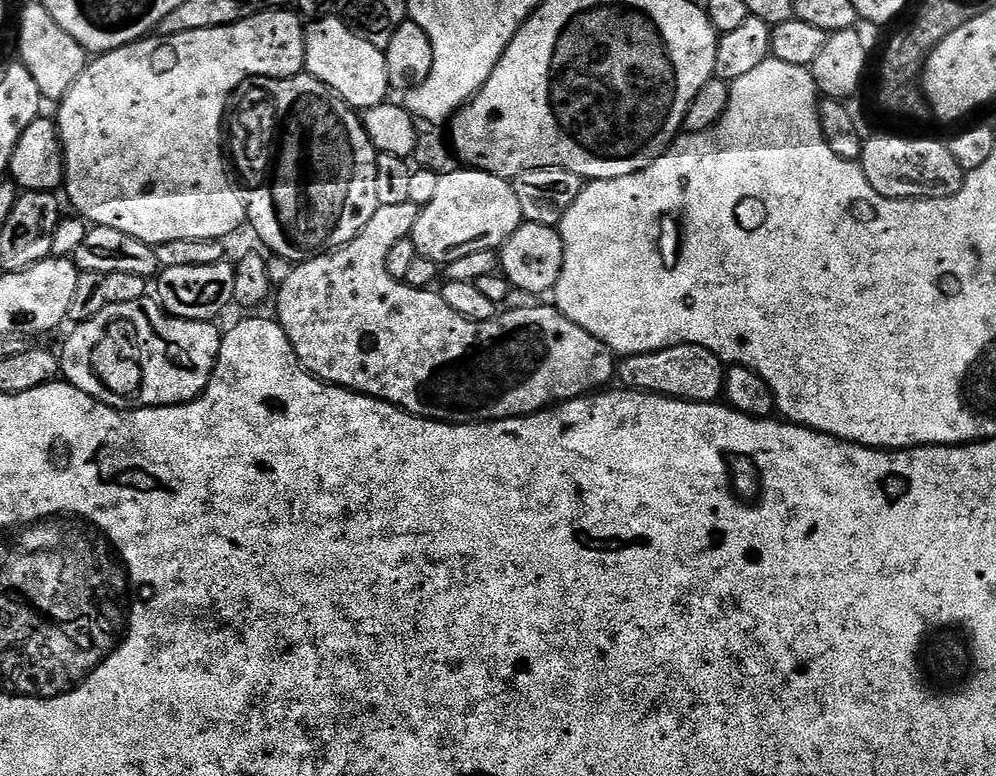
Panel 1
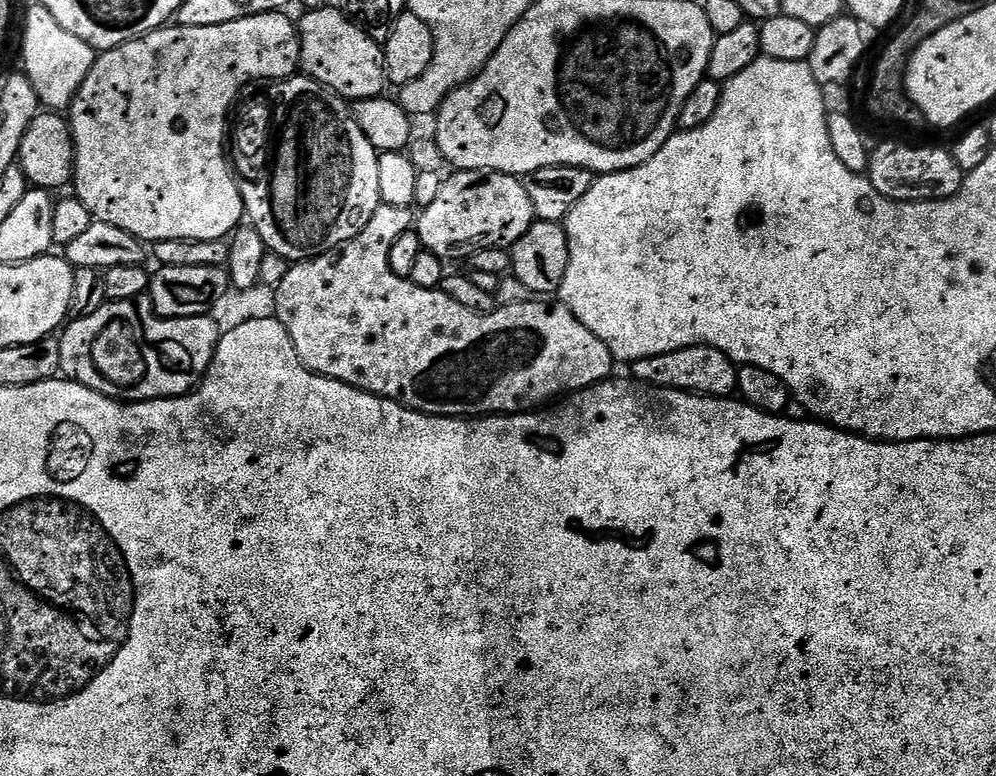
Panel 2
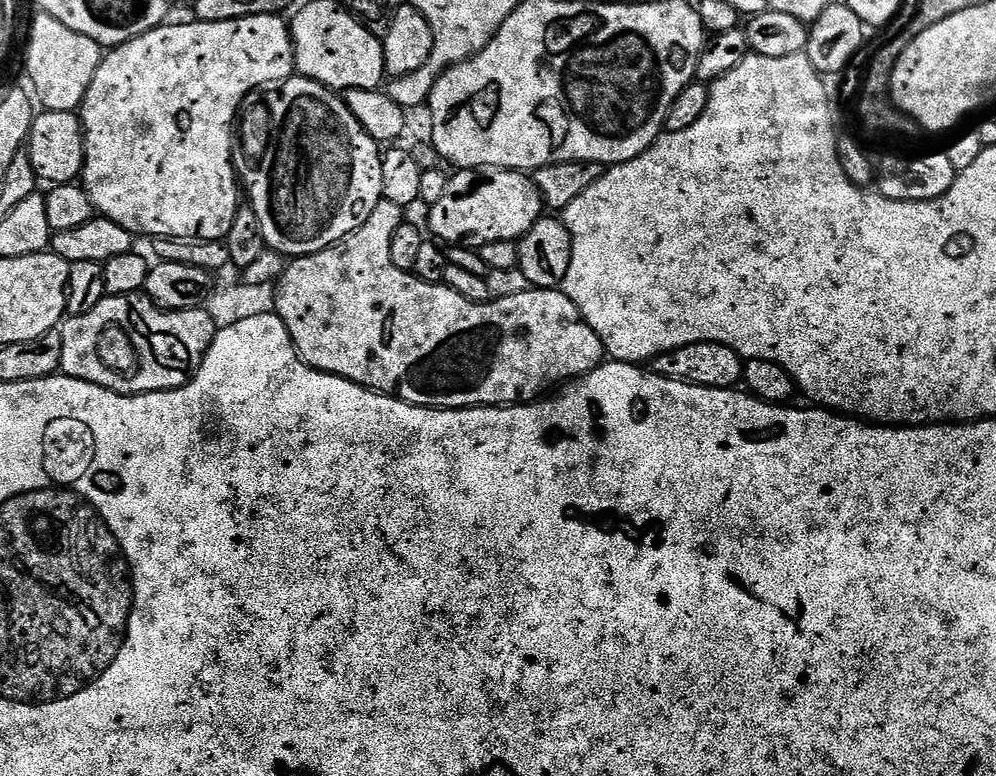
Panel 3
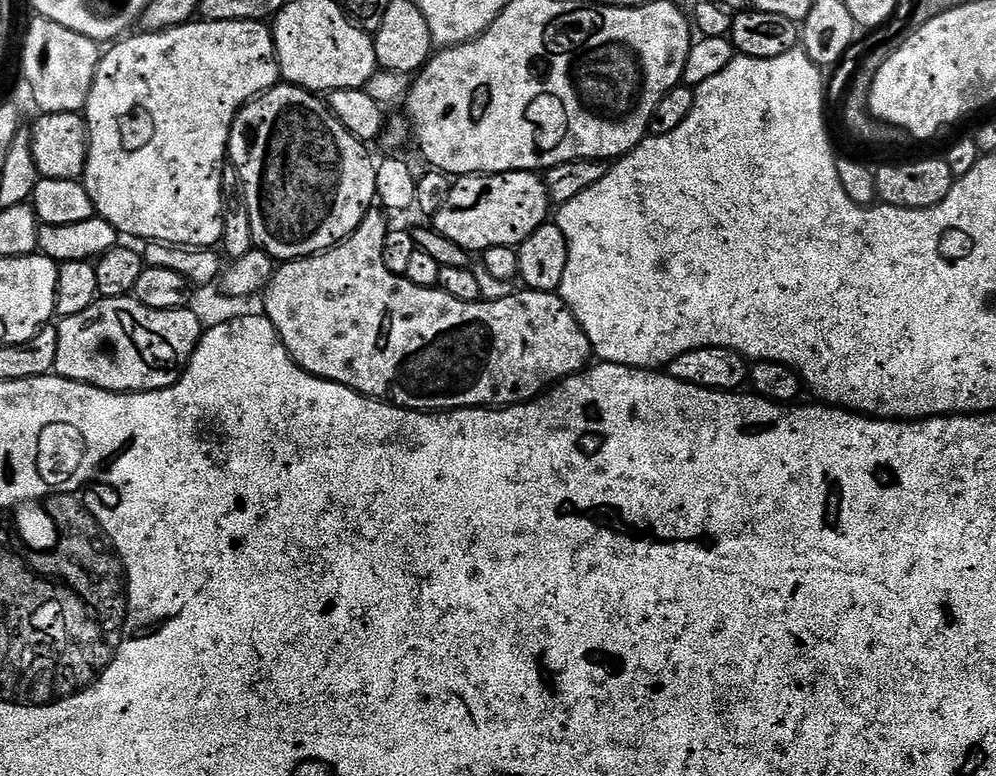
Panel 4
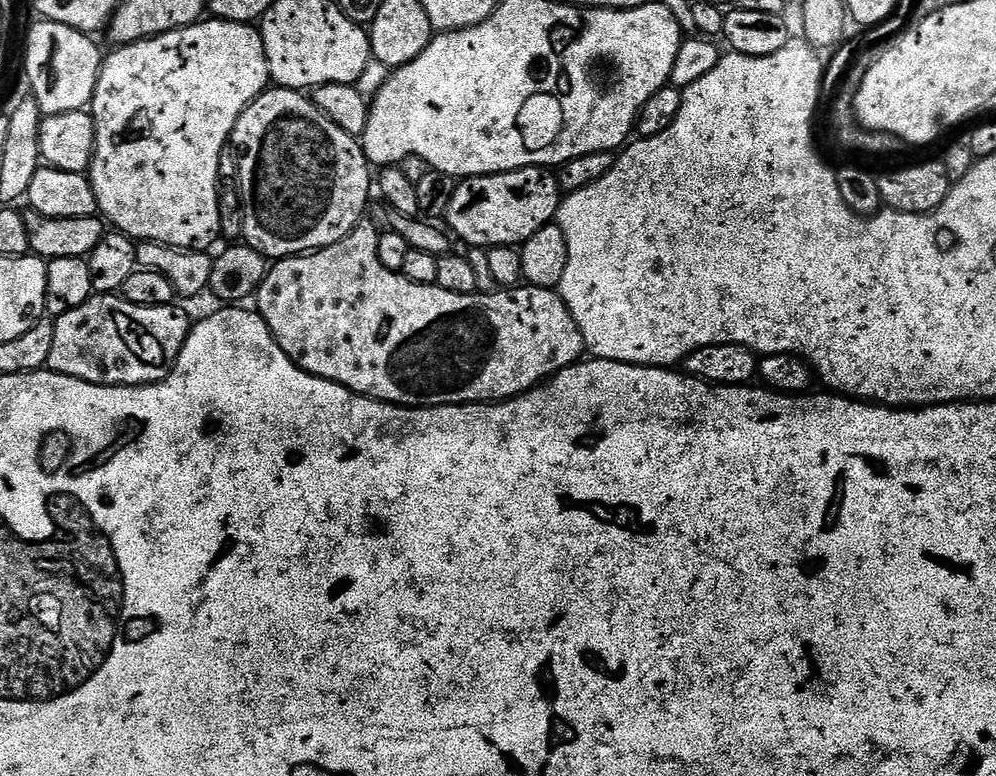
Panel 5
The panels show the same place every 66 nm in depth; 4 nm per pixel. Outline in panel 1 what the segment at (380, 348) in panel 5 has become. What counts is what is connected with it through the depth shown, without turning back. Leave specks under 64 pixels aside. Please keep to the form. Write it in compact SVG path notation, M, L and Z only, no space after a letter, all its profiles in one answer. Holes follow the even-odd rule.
M408 201L395 206L381 204L375 211L374 217L366 224L348 244L331 252L319 253L315 258L297 263L291 269L286 282L278 285L275 295L277 323L287 334L288 341L304 369L311 372L318 380L326 384L335 384L338 388L349 388L351 392L361 392L363 396L375 396L378 400L385 400L387 404L395 404L405 412L412 412L416 416L425 416L427 420L447 420L449 422L483 422L485 420L509 420L515 416L533 416L535 412L553 407L566 400L576 400L579 396L587 396L603 389L618 372L618 364L614 354L598 338L594 338L582 326L570 322L555 306L549 308L512 308L509 312L501 311L494 318L486 322L478 322L470 318L462 318L441 298L439 291L428 288L412 288L403 280L396 280L389 272L389 252L396 242L411 237L414 223L416 223L421 207Z

